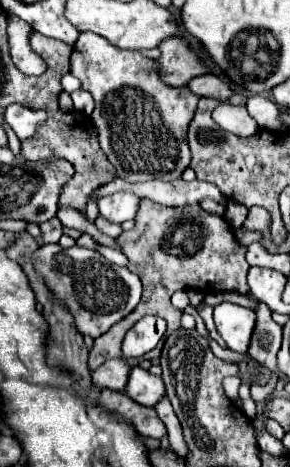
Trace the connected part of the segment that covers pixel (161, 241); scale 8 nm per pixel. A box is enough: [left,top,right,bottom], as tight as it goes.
[89,199,250,371]

